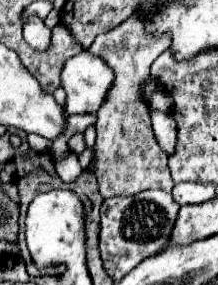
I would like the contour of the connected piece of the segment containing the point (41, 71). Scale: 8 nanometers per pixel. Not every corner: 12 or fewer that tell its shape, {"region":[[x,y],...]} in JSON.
{"region":[[65,25],[47,51],[33,51],[27,67],[43,91],[61,85],[67,59],[83,51]]}

